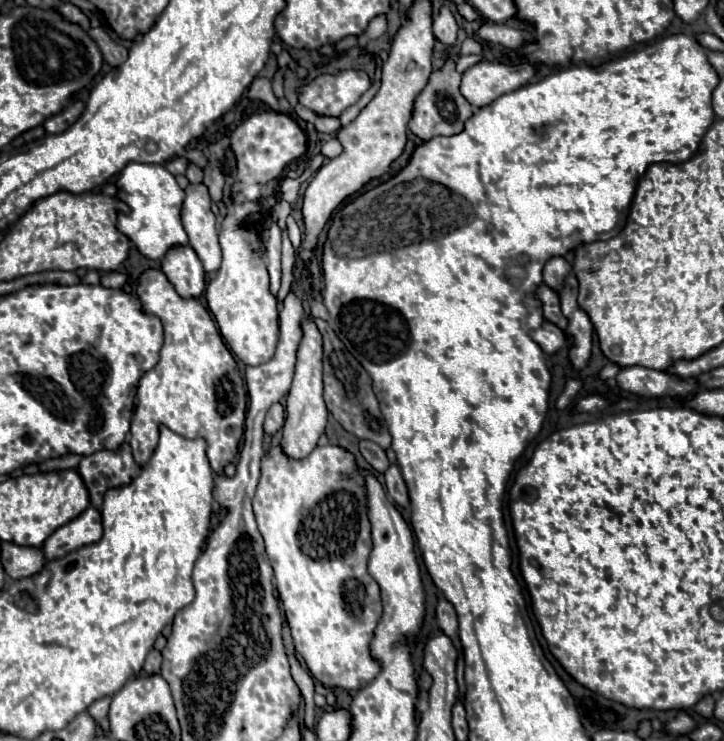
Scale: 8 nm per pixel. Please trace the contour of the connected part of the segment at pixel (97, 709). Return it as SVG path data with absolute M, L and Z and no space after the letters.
M109 696L107 698L101 698L99 702L93 702L87 712L91 714L93 720L103 720L103 718L107 718L107 706L109 706L109 702L111 702Z

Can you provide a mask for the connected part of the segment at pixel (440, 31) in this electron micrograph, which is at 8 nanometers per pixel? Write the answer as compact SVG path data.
M441 6L435 22L433 22L433 34L439 44L453 46L457 40L457 22L447 6Z

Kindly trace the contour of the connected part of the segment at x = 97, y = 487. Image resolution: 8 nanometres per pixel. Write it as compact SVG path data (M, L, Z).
M123 444L117 452L103 450L81 458L77 472L89 490L91 506L101 508L105 492L111 488L129 486L137 476L137 466L133 462L129 444Z

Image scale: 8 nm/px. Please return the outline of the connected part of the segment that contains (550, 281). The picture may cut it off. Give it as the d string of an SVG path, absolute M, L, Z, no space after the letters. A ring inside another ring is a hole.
M553 256L551 260L547 260L547 264L545 264L545 268L543 268L543 282L545 282L547 286L551 286L555 292L559 292L561 286L563 286L565 276L567 276L567 272L569 272L569 268L571 268L571 266L567 264L565 258Z

